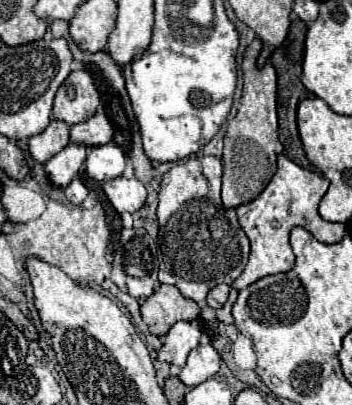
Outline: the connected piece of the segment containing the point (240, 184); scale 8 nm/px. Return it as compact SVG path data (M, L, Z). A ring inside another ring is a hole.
M255 38L243 56L243 96L241 96L241 106L237 110L237 116L229 122L227 128L227 136L225 136L225 150L223 150L223 206L225 208L237 208L241 204L247 204L251 200L255 200L265 186L269 184L269 180L275 174L275 160L277 156L283 152L283 145L278 137L278 113L277 113L277 75L275 68L267 62L263 68L257 68L257 56L261 52L261 40Z

